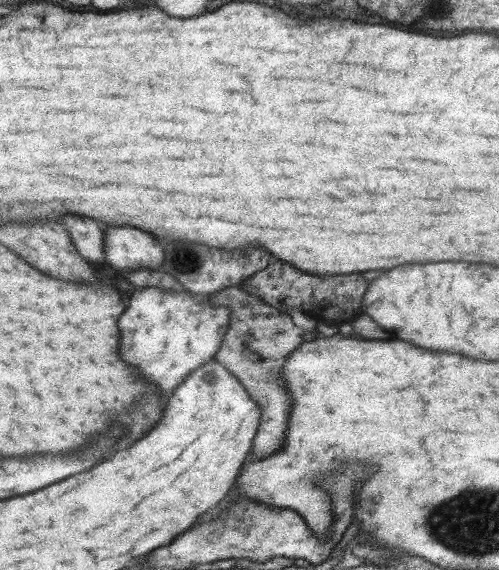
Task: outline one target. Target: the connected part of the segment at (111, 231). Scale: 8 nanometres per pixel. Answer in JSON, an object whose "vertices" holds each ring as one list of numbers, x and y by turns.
{"vertices":[[112,226,104,234,106,262,124,274,142,268,158,268,164,260,162,246,148,232,132,226]]}

